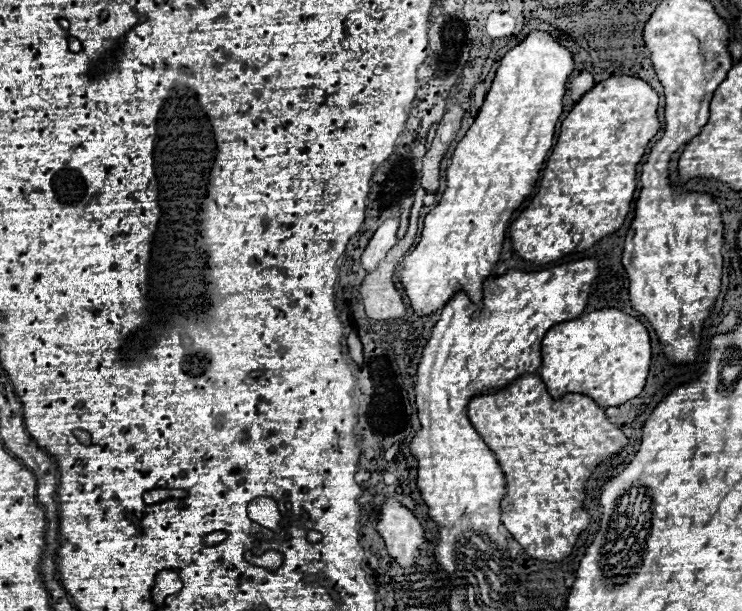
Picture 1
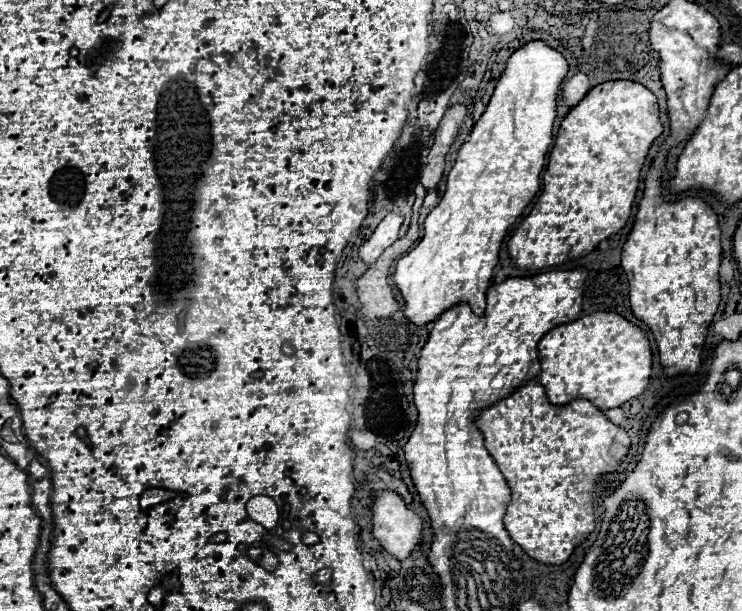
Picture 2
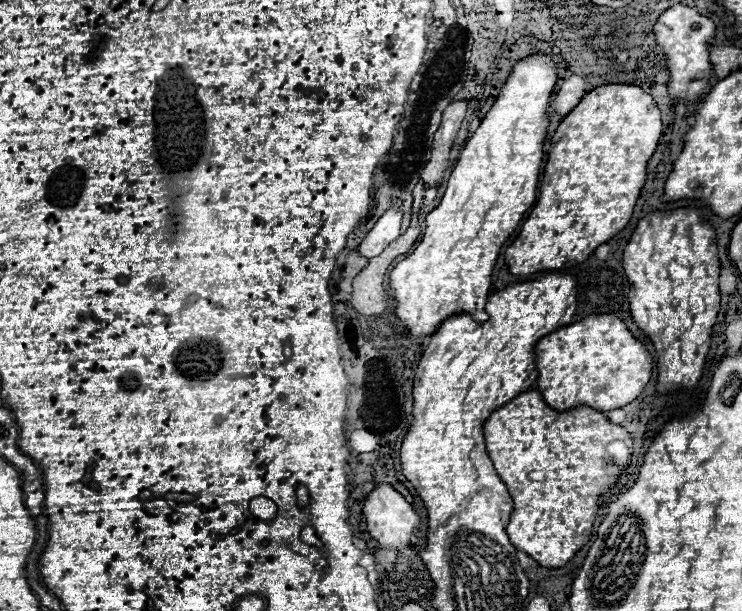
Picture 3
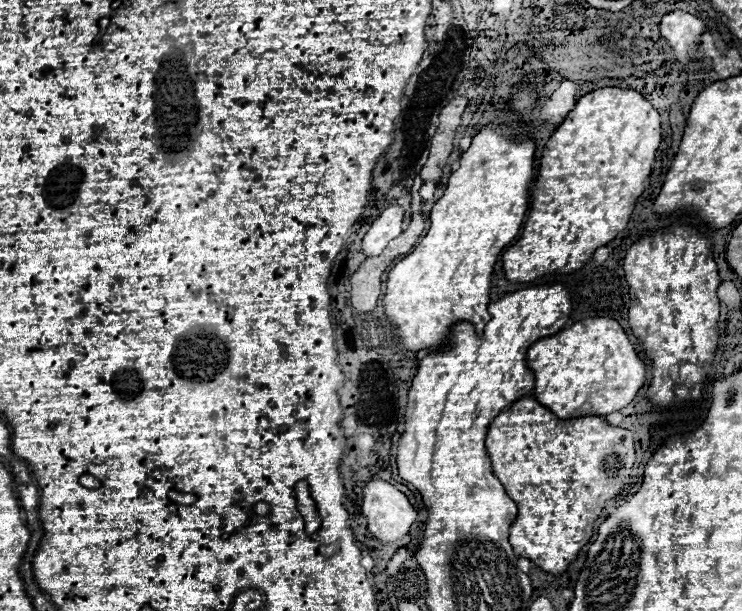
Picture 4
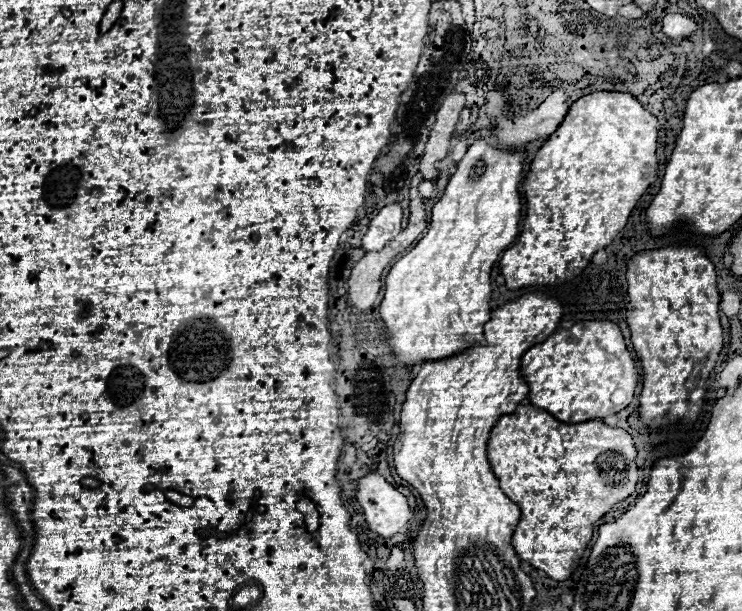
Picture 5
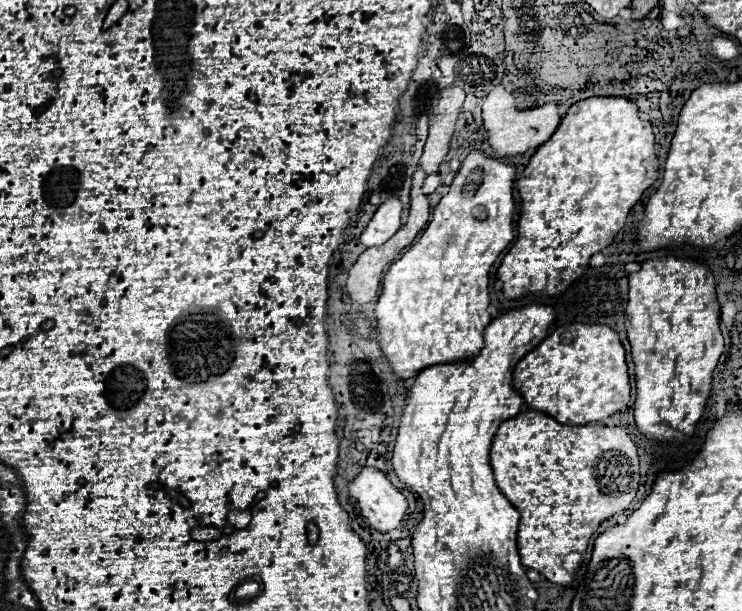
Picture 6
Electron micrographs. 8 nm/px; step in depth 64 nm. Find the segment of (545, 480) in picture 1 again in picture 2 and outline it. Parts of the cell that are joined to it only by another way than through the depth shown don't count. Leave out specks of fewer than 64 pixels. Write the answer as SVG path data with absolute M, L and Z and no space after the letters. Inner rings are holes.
M534 380L510 394L510 398L482 410L476 426L484 434L486 448L512 490L512 500L504 516L504 526L510 538L542 564L564 564L574 548L594 530L592 492L602 476L618 472L620 462L630 450L630 436L586 400L574 400L566 406L550 404L544 388Z

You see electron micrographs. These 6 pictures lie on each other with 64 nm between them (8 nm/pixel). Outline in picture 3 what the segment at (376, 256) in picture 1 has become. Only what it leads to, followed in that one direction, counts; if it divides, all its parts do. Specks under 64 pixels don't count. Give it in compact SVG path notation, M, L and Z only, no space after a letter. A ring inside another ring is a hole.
M390 208L382 214L382 218L374 224L374 228L364 236L360 244L360 254L366 258L376 258L382 254L382 250L400 236L400 222L402 222L402 212L396 208Z

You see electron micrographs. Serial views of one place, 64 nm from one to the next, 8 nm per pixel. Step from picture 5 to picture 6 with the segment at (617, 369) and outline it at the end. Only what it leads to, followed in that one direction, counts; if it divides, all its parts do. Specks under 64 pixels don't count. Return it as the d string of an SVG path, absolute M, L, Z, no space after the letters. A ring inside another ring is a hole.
M570 324L558 328L518 362L512 378L528 408L544 412L560 424L600 422L620 412L630 400L624 348L608 326Z

